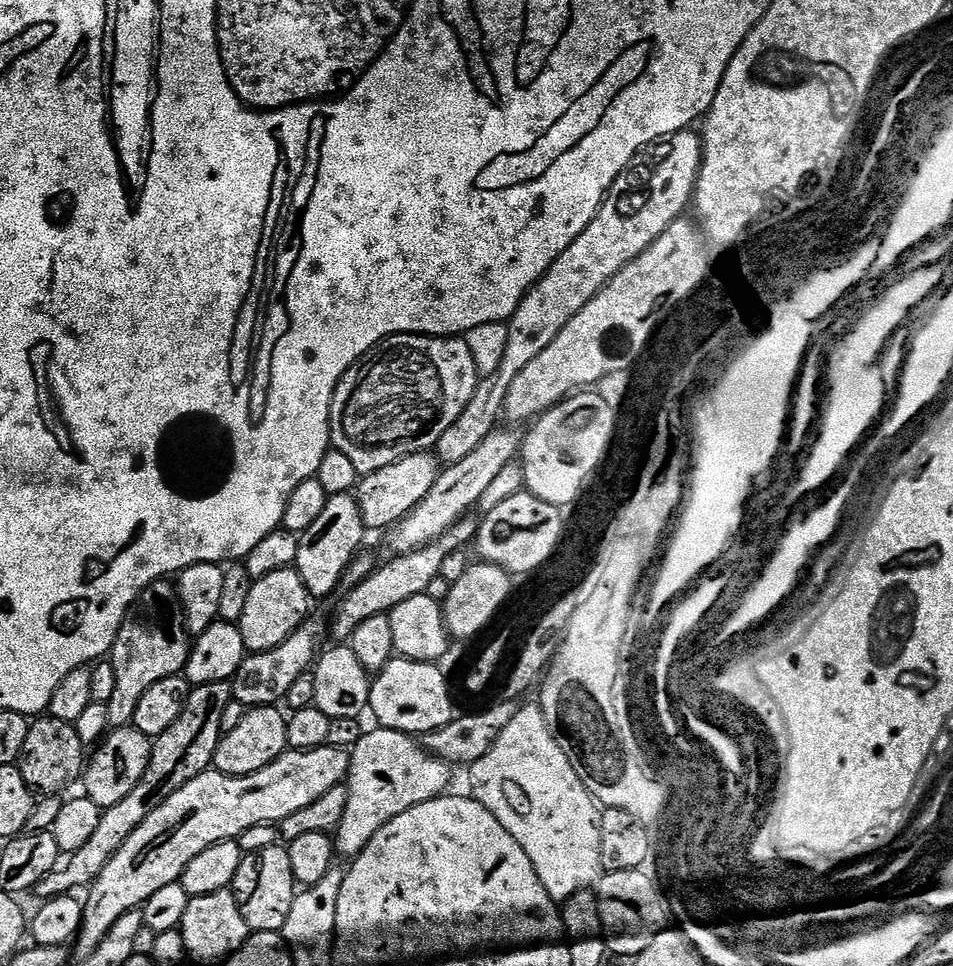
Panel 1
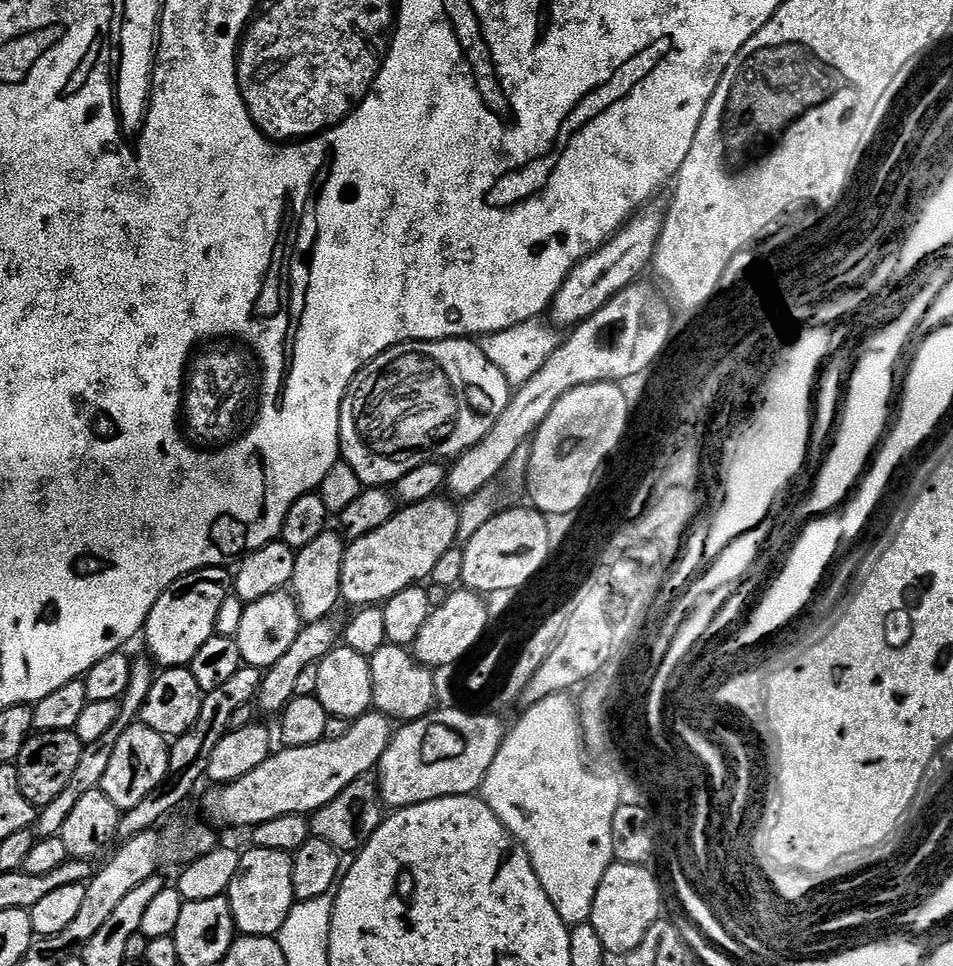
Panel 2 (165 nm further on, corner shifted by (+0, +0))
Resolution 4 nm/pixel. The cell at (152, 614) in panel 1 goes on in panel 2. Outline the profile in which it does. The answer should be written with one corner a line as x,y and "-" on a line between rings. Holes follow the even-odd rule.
136,658
132,660
130,686
126,686
126,694
123,700
119,701
120,713
114,722
114,726
110,726
110,730
106,730
106,734
102,734
102,738
84,745
82,758
78,762
78,770
74,770
74,778
70,778
70,782
66,782
66,790
62,790
62,794
58,794
58,798
54,798
54,802
43,805
39,809
34,825
37,837
60,835
66,818
70,818
74,805
81,800
82,794
99,788
102,782
102,774
106,774
106,769
110,767
110,757
114,755
114,746
118,746
118,738
122,738
126,729
131,724
137,723
138,717
141,715
143,704
146,702
147,694
150,693
153,684
154,671
152,672
152,668
154,669
154,664
151,659
138,660

